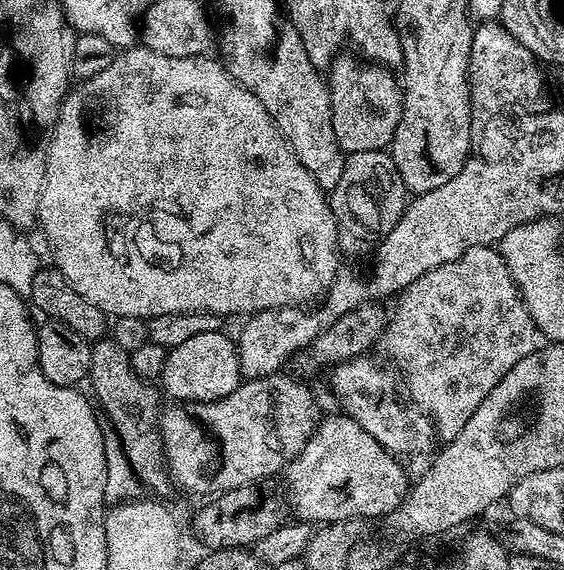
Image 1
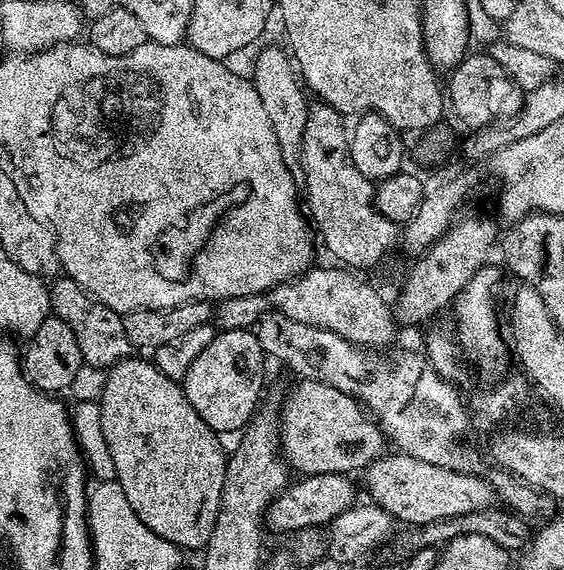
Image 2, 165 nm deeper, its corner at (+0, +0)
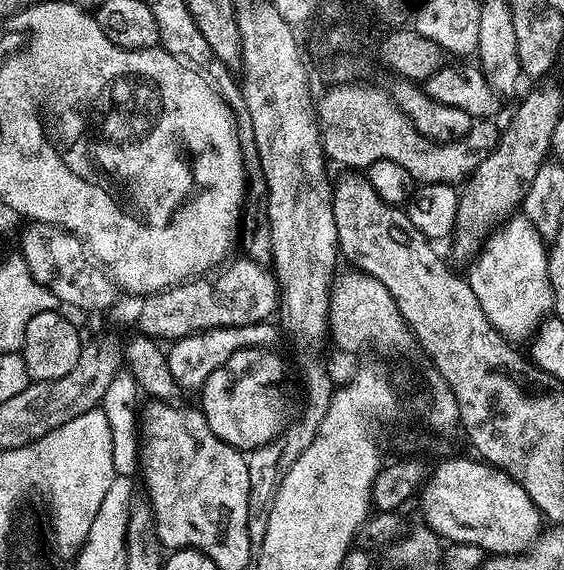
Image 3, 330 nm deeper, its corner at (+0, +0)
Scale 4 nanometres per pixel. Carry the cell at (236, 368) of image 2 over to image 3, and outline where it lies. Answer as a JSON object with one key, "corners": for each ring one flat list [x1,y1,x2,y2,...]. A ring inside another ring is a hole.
{"corners":[[267,347,243,348,234,354,210,378,206,378,204,387,199,389,198,407,204,413,206,422,222,442,241,450,259,448,261,444,267,444,281,431,280,412,276,407,280,404,280,383,284,380,284,364,272,352,267,352]]}

